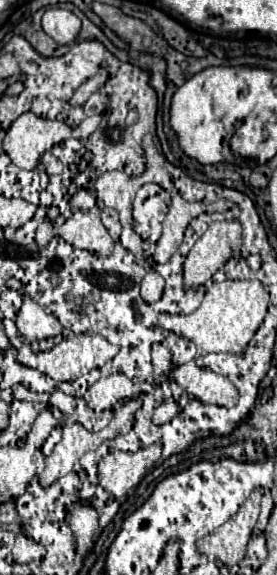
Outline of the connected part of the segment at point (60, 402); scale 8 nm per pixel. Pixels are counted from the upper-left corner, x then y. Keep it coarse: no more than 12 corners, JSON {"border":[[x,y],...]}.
{"border":[[61,390],[51,392],[47,402],[64,415],[72,414],[75,397]]}

